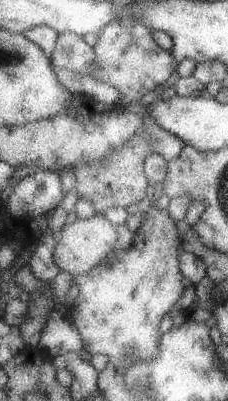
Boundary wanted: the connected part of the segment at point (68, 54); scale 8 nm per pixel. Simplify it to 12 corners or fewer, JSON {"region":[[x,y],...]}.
{"region":[[66,31],[51,60],[55,70],[93,76],[96,53]]}

